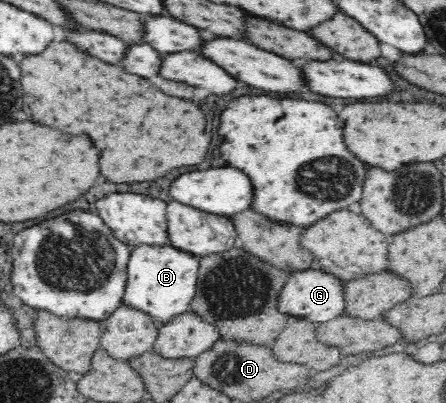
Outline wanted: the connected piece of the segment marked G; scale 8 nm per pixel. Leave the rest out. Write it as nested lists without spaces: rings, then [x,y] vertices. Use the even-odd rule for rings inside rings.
[[[300,271],[294,273],[286,285],[282,285],[278,293],[278,311],[294,317],[302,317],[302,320],[309,321],[312,324],[321,324],[343,313],[344,301],[342,301],[342,283],[322,271]]]

